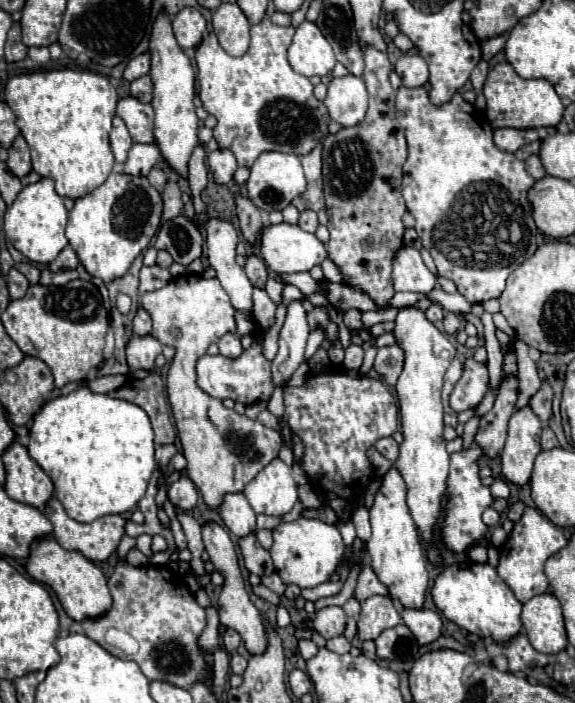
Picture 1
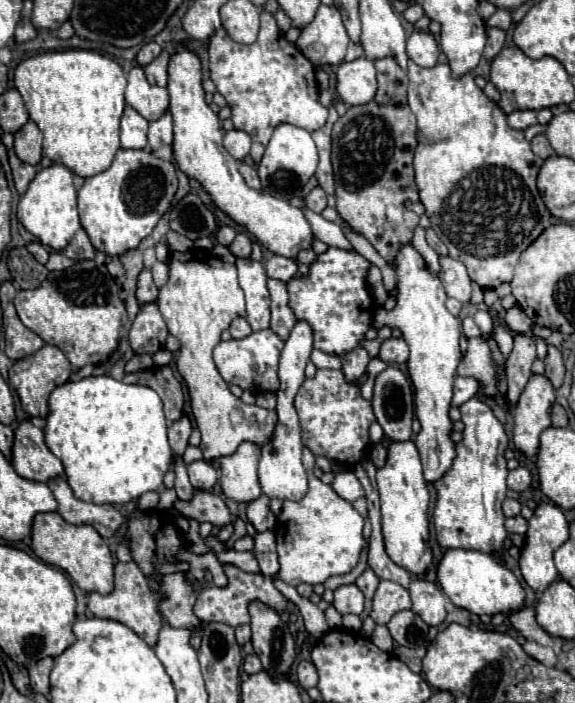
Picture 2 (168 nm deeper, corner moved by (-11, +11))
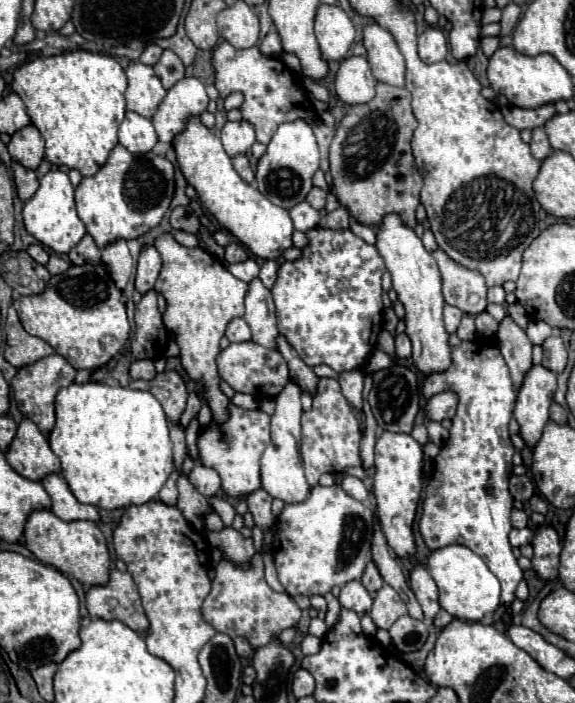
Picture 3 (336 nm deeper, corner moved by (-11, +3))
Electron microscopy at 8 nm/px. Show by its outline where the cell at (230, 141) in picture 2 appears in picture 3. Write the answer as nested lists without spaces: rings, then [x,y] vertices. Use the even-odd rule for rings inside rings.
[[[227,121],[221,129],[221,143],[229,157],[249,153],[255,143],[255,129],[249,121]]]

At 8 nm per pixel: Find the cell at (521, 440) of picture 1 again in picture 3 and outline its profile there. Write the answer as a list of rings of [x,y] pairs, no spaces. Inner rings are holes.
[[[533,365],[525,373],[525,381],[517,393],[515,419],[527,447],[535,447],[541,431],[549,421],[549,405],[557,391],[557,377],[543,365]]]

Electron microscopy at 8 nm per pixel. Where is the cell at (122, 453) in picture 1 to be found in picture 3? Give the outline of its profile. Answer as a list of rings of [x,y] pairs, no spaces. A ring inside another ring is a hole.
[[[71,383],[57,393],[55,413],[57,423],[49,435],[49,445],[53,453],[61,459],[63,479],[81,503],[95,505],[97,509],[143,505],[157,497],[171,471],[175,469],[167,417],[161,403],[147,391],[133,391],[121,385],[111,387],[105,383]]]

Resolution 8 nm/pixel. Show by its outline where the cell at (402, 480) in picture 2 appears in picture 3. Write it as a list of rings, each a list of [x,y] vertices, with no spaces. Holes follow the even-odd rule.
[[[383,431],[375,443],[375,475],[373,475],[373,493],[377,501],[377,515],[381,531],[389,547],[399,557],[409,557],[415,553],[413,541],[413,519],[417,511],[417,501],[421,495],[421,463],[423,449],[407,433],[387,433]]]

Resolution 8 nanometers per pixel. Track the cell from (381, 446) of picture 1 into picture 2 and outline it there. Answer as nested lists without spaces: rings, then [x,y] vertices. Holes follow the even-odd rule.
[[[387,367],[375,381],[373,413],[391,441],[409,441],[413,423],[413,391],[401,369]]]

